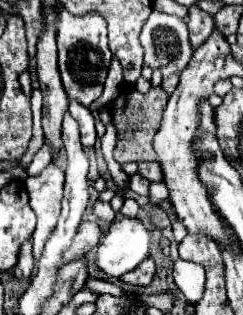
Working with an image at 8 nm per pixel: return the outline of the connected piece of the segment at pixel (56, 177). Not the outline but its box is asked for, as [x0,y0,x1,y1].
[25,168,63,258]

